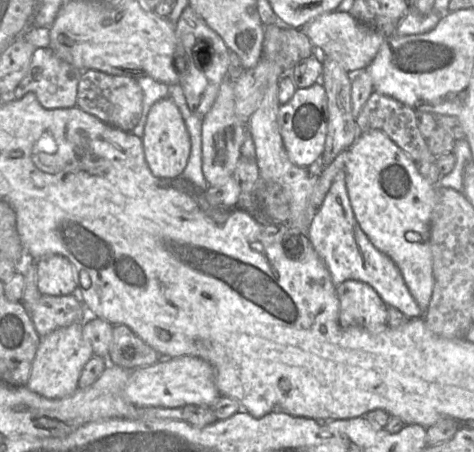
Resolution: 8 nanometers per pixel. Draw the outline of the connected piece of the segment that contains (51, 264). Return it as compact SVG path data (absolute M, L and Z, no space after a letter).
M47 255L35 260L35 265L37 286L41 295L69 295L78 286L75 268L64 256Z

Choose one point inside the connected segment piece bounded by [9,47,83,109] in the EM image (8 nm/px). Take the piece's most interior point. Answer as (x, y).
(54, 81)

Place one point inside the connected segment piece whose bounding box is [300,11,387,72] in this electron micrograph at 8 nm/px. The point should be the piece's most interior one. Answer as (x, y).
(339, 35)

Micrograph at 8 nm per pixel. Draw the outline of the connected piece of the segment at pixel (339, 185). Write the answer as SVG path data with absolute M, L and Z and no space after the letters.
M339 171L317 209L308 229L308 238L328 269L335 287L346 280L370 285L388 307L400 310L408 319L423 317L424 312L412 297L396 264L376 249L360 228L352 210L345 182L345 171Z

